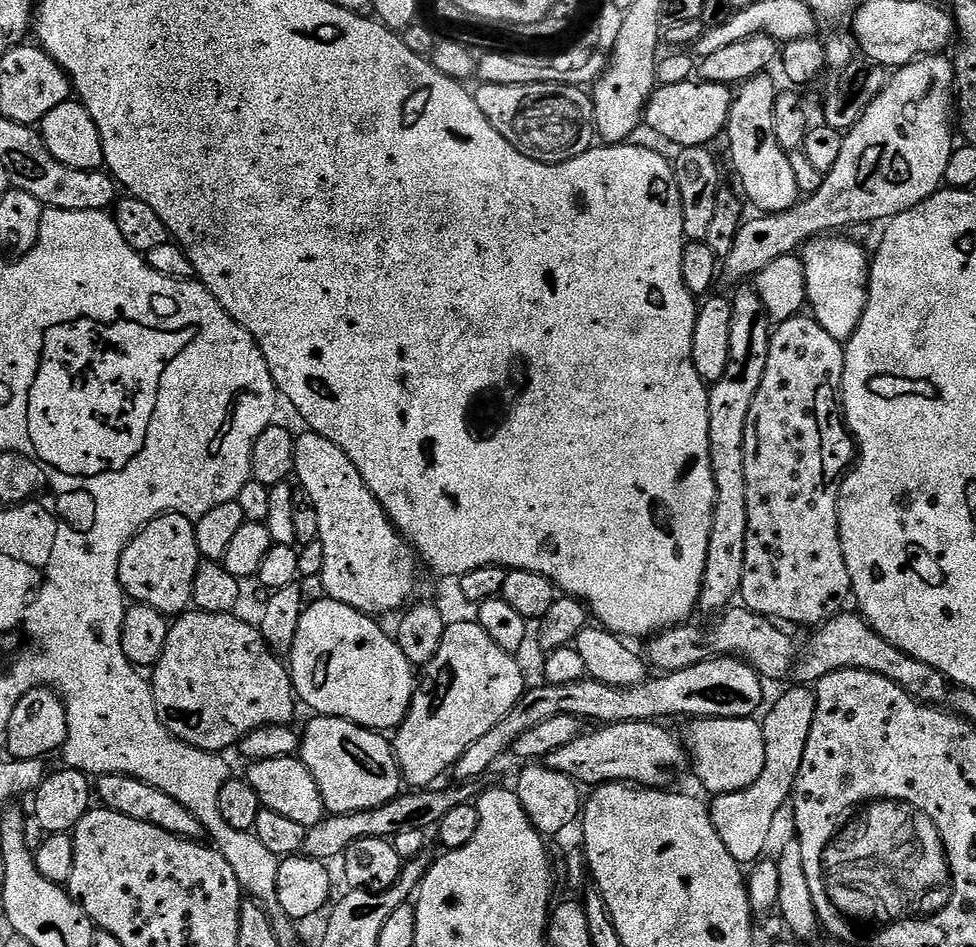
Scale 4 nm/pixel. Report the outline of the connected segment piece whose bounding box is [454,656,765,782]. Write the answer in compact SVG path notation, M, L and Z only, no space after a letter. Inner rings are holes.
M718 656L715 660L704 660L700 664L691 664L686 670L657 675L657 680L637 684L631 688L615 688L600 680L585 678L566 686L541 683L541 688L529 687L520 700L494 726L494 730L482 734L474 746L458 758L454 766L456 780L476 782L480 775L503 754L511 749L526 730L542 726L550 718L574 716L581 722L596 720L597 725L617 724L631 720L661 721L662 716L688 716L687 718L749 718L761 711L760 703L764 700L762 677L751 664L734 656ZM760 708L760 709L759 709ZM756 711L758 711L756 713Z

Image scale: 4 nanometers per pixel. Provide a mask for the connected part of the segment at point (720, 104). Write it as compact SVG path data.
M703 78L678 82L678 86L659 86L647 102L643 123L646 128L648 124L654 135L676 144L677 149L703 148L711 145L711 140L719 136L721 139L728 127L733 99L729 85L715 84Z

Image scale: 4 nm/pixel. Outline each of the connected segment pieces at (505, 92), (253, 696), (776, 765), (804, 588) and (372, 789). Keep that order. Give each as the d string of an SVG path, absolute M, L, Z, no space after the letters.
M567 82L554 84L531 84L530 86L494 86L480 84L474 95L478 102L478 110L486 114L490 126L506 138L526 158L534 158L543 164L561 164L570 158L578 158L578 154L586 154L594 146L597 139L596 119L592 97L583 87Z
M189 610L175 617L171 621L166 634L166 646L158 658L156 667L151 669L150 683L156 709L158 710L158 718L164 723L166 730L170 730L170 734L174 734L178 739L190 746L217 754L227 753L227 748L235 749L242 737L250 734L250 730L258 730L267 724L288 724L291 721L291 716L295 714L296 708L298 709L298 697L292 686L292 674L286 667L285 661L269 650L268 643L262 638L259 627L255 623L247 624L246 621L239 620L236 614L226 612Z
M792 686L772 704L768 713L762 716L764 741L766 742L766 766L750 787L737 792L725 792L711 801L712 825L722 838L722 846L730 850L732 857L741 866L752 866L765 855L764 847L772 836L776 815L785 811L792 799L792 787L802 767L802 754L806 754L806 742L810 738L810 726L814 726L816 694L808 686Z
M801 314L790 318L786 322L776 324L772 328L770 338L770 350L766 358L766 374L762 374L762 386L758 386L758 394L754 394L754 402L750 402L750 414L746 418L746 510L748 521L746 522L746 562L742 570L742 586L739 599L743 607L751 612L757 612L759 616L769 617L785 625L812 624L819 626L845 611L847 602L852 596L852 583L850 574L846 570L846 558L842 554L842 538L840 537L840 486L841 477L849 471L854 460L854 440L850 435L846 421L838 411L838 405L842 400L844 386L844 350L845 345L841 341L830 338L826 330L811 315Z
M313 715L311 719L302 728L298 759L318 784L325 813L337 816L374 810L401 795L400 763L387 735L333 716Z

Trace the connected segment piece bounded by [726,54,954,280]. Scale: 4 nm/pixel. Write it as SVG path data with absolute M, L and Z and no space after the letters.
M933 54L931 56L922 56L919 60L912 60L905 68L897 68L887 77L887 84L880 93L874 98L873 102L860 119L852 128L846 132L844 141L842 142L842 155L839 156L838 162L834 162L834 166L830 171L824 173L824 181L822 186L818 186L818 190L811 193L807 198L801 199L793 208L788 208L784 212L769 212L767 214L757 215L757 220L750 219L740 229L737 234L736 241L733 244L732 253L726 258L728 268L737 276L738 279L744 280L754 278L762 270L766 270L766 266L770 266L770 262L778 262L778 258L793 255L797 250L803 249L809 240L823 237L825 234L832 234L835 228L848 228L851 224L868 224L871 220L881 220L887 222L893 216L902 214L906 210L910 210L914 206L918 206L926 198L930 198L935 192L941 191L944 184L944 175L946 174L946 162L950 162L954 151L954 143L952 144L952 128L954 132L954 64L951 59L947 60L947 55Z

